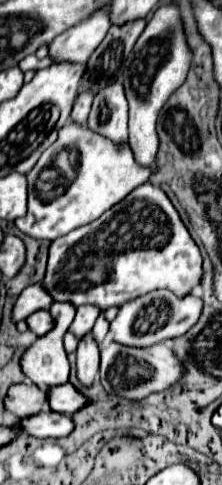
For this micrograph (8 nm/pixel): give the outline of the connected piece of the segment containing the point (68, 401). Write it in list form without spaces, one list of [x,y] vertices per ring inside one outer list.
[[[70,383],[48,389],[48,397],[50,397],[50,409],[58,411],[58,413],[66,413],[66,415],[74,415],[76,411],[88,407],[88,403],[90,403],[88,397],[84,397]]]

